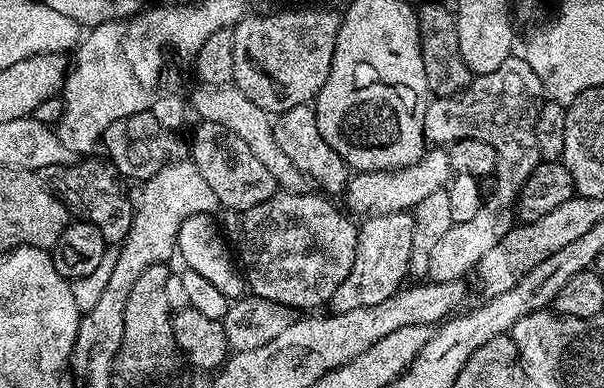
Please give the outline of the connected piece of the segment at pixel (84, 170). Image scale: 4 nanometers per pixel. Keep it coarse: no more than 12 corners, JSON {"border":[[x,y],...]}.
{"border":[[51,165],[43,182],[106,244],[124,243],[134,200],[115,165]]}

